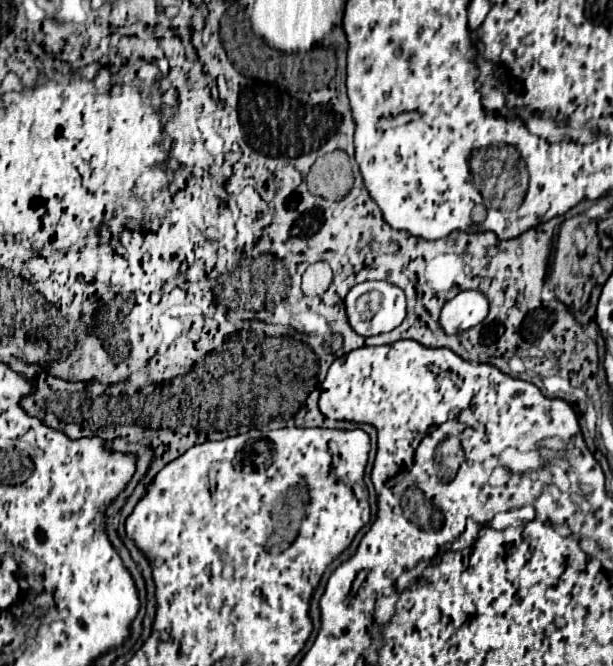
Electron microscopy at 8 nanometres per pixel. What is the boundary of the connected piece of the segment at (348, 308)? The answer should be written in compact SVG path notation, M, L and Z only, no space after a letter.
M367 280L355 284L345 296L345 312L347 312L349 326L363 338L391 332L393 328L397 328L405 318L405 306L407 306L405 292L401 292L401 288L383 280Z

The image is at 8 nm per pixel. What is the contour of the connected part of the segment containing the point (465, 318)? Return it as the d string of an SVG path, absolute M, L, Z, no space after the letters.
M465 290L443 306L439 324L445 334L453 336L481 324L487 318L487 314L489 314L487 298L477 290Z

